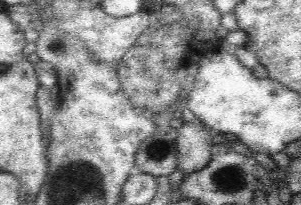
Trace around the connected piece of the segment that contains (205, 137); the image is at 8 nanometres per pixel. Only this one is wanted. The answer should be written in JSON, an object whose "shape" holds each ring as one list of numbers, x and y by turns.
{"shape":[[183,122,177,134,177,168,187,175,211,161,213,134,203,123]]}

